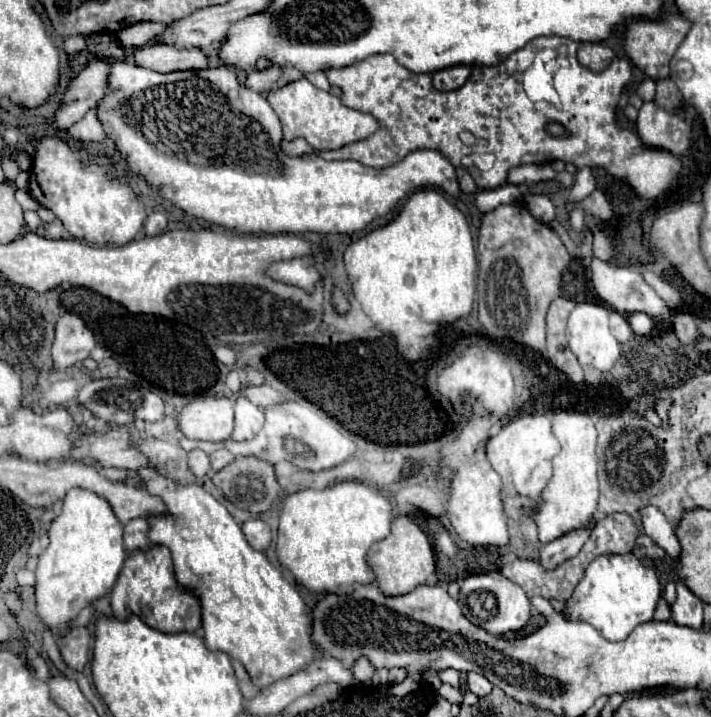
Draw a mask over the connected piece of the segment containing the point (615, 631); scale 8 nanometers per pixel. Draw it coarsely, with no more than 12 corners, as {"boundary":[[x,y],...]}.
{"boundary":[[634,554],[598,556],[566,620],[606,640],[650,622],[660,598],[654,568]]}

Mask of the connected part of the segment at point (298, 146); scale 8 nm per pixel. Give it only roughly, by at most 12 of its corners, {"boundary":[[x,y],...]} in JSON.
{"boundary":[[304,138],[282,140],[282,152],[290,156],[310,154],[312,148]]}

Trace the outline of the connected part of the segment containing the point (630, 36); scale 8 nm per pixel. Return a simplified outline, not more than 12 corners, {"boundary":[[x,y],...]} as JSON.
{"boundary":[[678,14],[638,18],[622,46],[652,80],[668,78],[670,58],[690,30]]}

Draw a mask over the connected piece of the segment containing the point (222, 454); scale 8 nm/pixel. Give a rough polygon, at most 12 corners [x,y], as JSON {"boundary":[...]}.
{"boundary":[[228,450],[210,454],[214,472],[222,470],[234,460]]}

